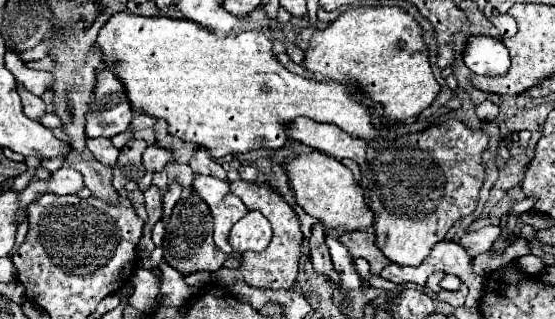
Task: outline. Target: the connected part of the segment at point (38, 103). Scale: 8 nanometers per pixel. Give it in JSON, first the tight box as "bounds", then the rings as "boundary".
{"bounds":[17,83,47,119],"boundary":[[[17,83],[17,91],[19,91],[21,99],[23,99],[23,111],[25,111],[27,117],[31,117],[31,119],[39,119],[39,117],[43,117],[43,115],[47,113],[47,105],[43,103],[41,97],[33,95],[31,91],[27,91],[21,83]]]}

